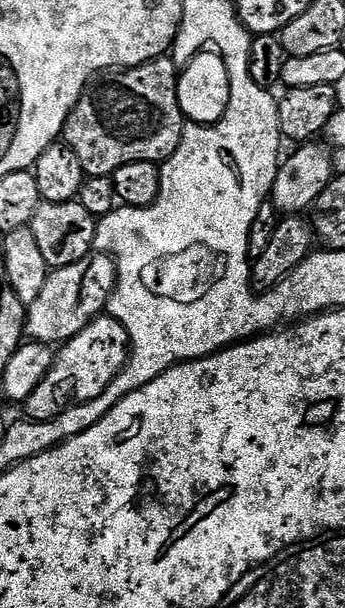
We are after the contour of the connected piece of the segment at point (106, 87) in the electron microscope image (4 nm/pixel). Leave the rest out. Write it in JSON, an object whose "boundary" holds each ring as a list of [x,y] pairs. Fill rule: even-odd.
{"boundary":[[[169,57],[152,59],[138,67],[98,78],[86,87],[67,117],[63,142],[79,157],[79,165],[89,177],[112,177],[120,167],[135,161],[160,165],[179,149],[181,133],[187,126],[178,92],[177,67]]]}

